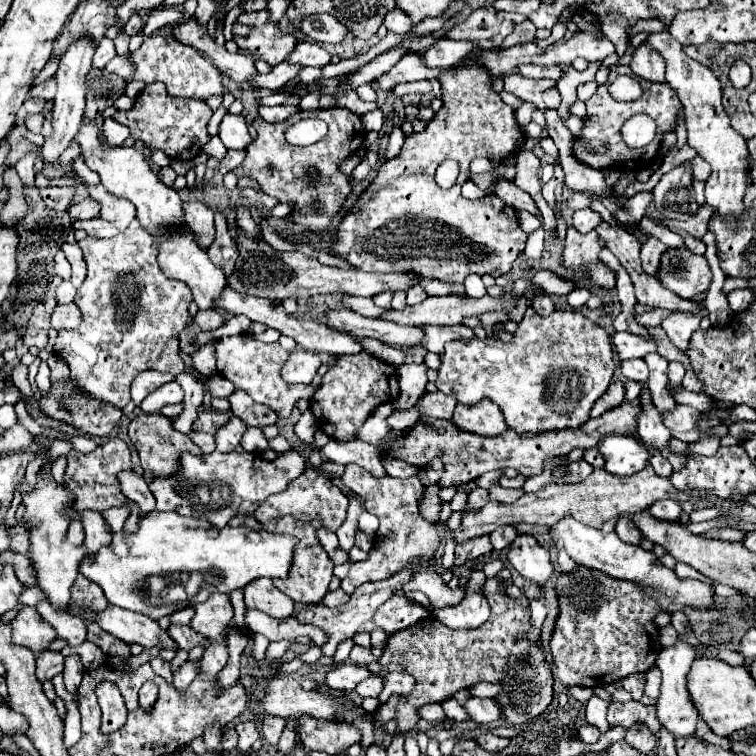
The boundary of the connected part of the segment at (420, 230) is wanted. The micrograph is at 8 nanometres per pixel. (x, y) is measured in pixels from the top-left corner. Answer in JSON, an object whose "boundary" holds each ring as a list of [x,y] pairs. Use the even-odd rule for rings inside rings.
{"boundary":[[[462,65],[462,69],[454,69],[454,73],[442,73],[438,81],[442,87],[442,109],[422,133],[406,137],[402,153],[396,159],[388,159],[380,165],[376,179],[340,221],[338,233],[330,245],[332,255],[362,271],[416,273],[416,277],[428,277],[446,283],[464,283],[470,273],[488,273],[492,277],[506,275],[526,245],[526,233],[522,233],[518,225],[516,211],[496,195],[468,201],[460,195],[460,185],[468,181],[472,159],[488,157],[502,161],[522,147],[524,133],[518,129],[514,111],[492,89],[492,77],[486,73],[486,69],[482,69],[482,65]],[[444,159],[454,159],[460,165],[458,181],[448,191],[434,183],[434,171]]]}

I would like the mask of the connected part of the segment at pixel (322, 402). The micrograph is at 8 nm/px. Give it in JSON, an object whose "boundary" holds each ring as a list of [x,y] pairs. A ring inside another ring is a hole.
{"boundary":[[[368,353],[342,355],[336,365],[322,377],[322,385],[310,401],[318,429],[338,441],[352,441],[356,429],[370,417],[374,407],[390,403],[398,397],[398,375],[390,363]]]}

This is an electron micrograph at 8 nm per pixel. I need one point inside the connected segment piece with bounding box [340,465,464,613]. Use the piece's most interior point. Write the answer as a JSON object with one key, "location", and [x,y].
{"location":[404,536]}

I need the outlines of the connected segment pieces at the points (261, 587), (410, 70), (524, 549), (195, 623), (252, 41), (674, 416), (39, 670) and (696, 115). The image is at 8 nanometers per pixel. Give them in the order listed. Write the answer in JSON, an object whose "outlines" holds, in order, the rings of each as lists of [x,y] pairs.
{"outlines":[[[[256,579],[250,585],[244,587],[244,595],[246,595],[246,605],[250,609],[258,609],[268,613],[274,619],[282,619],[282,617],[292,617],[294,615],[294,601],[290,601],[290,597],[286,597],[282,591],[278,591],[272,585],[272,579]]],[[[408,53],[406,57],[402,57],[392,67],[390,73],[386,73],[378,79],[378,87],[384,89],[384,91],[390,91],[398,83],[420,81],[420,79],[436,79],[442,71],[448,71],[448,69],[426,69],[420,53]]],[[[520,535],[512,543],[508,561],[524,579],[538,583],[540,587],[554,577],[554,563],[550,553],[530,535]]],[[[214,593],[204,603],[198,603],[194,611],[196,613],[192,617],[190,627],[208,637],[210,641],[222,641],[222,633],[234,617],[228,595]]],[[[262,9],[258,13],[242,13],[236,21],[252,29],[244,37],[234,35],[238,47],[242,51],[254,53],[254,57],[266,61],[270,67],[286,61],[286,57],[298,43],[296,37],[292,37],[278,23],[268,19],[268,9]]],[[[676,405],[674,411],[668,411],[662,415],[662,423],[670,431],[690,431],[700,417],[700,411],[688,407],[688,405]]],[[[42,651],[36,657],[36,677],[38,681],[50,681],[54,675],[62,673],[64,669],[64,657],[56,651]]],[[[652,33],[646,43],[656,51],[660,51],[660,55],[666,59],[666,81],[672,89],[676,89],[676,93],[680,95],[680,101],[684,103],[688,145],[694,147],[696,153],[712,165],[712,175],[706,181],[708,205],[712,205],[720,217],[730,217],[730,215],[740,217],[744,213],[742,199],[748,185],[748,177],[746,177],[748,147],[744,137],[732,129],[730,119],[724,113],[724,107],[720,103],[720,97],[722,97],[720,81],[708,67],[684,55],[682,45],[676,39],[672,39],[670,33]]]]}

